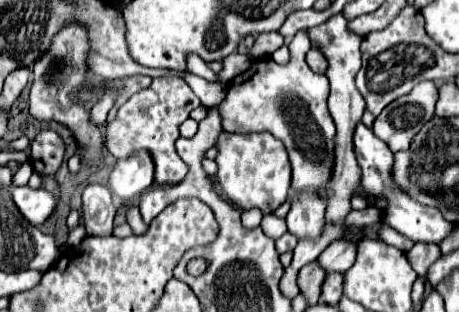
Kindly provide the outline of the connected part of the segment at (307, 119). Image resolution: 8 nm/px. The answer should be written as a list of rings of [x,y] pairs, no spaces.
[[[306,30],[296,32],[290,42],[290,62],[280,66],[276,62],[258,60],[252,68],[232,80],[228,86],[226,102],[222,102],[222,128],[226,132],[270,132],[288,150],[292,164],[292,194],[302,190],[324,192],[332,178],[334,150],[336,150],[336,126],[328,112],[326,98],[330,94],[328,78],[314,74],[304,56],[310,50],[310,38]]]

